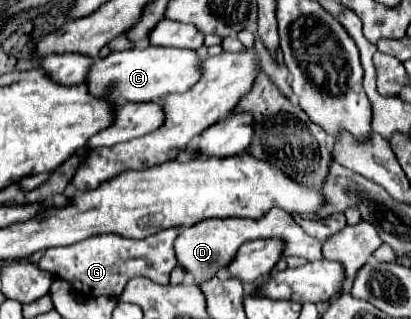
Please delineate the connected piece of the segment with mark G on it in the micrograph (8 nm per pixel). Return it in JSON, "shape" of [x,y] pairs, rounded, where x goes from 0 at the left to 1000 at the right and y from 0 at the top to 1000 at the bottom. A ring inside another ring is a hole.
{"shape":[[[406,718],[397,730],[377,730],[343,755],[304,749],[290,737],[231,737],[182,768],[114,781],[95,818],[95,837],[129,856],[139,875],[163,881],[182,918],[207,925],[212,937],[246,925],[290,931],[309,881],[324,868],[358,868],[372,887],[411,893],[411,862],[431,831],[426,774],[421,774],[426,743],[431,743],[431,718]]]}

